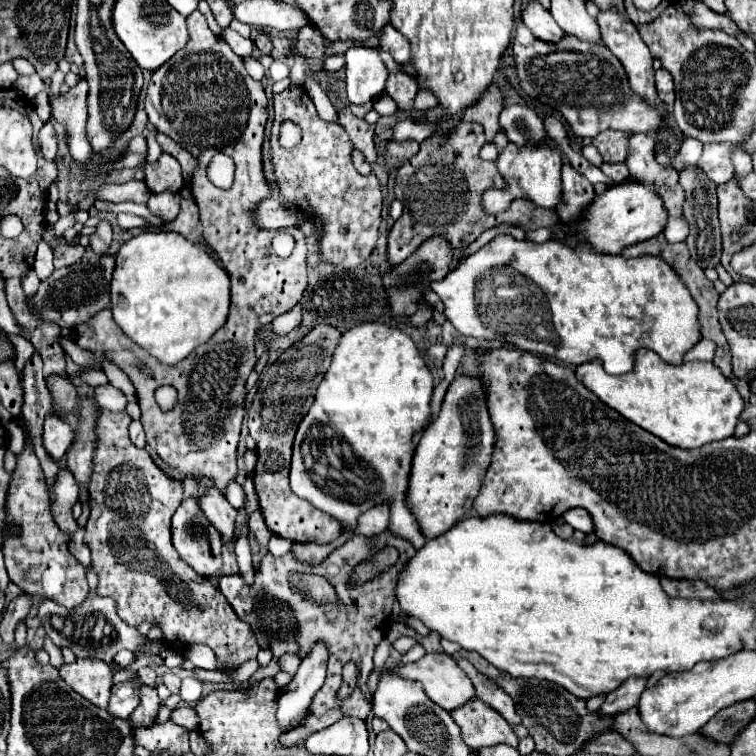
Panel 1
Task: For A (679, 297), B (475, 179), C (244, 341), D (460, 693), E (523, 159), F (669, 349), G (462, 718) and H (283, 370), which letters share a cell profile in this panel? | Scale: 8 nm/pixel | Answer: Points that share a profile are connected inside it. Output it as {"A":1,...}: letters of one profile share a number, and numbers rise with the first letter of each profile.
{"A":1,"B":2,"C":3,"D":4,"E":5,"F":1,"G":6,"H":7}

